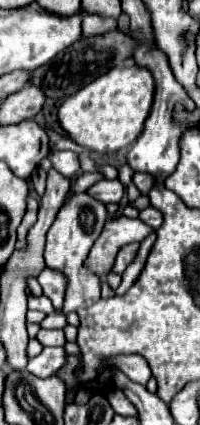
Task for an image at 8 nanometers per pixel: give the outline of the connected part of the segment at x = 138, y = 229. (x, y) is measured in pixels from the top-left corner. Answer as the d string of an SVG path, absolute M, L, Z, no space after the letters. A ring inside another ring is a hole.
M121 216L117 220L107 220L101 236L93 244L93 248L85 260L85 266L95 276L105 278L115 264L115 256L117 256L119 248L129 242L145 240L145 236L149 236L149 232L153 232L153 228L143 224L139 218L133 220L133 218Z

